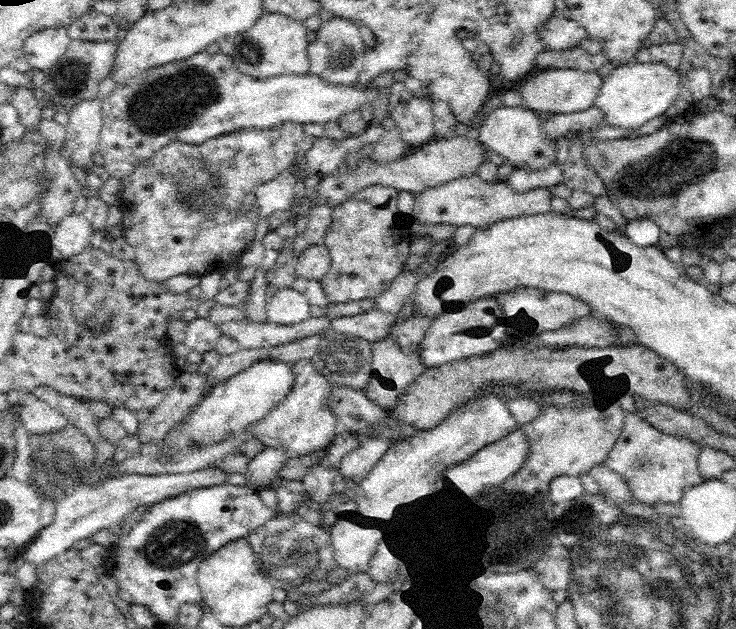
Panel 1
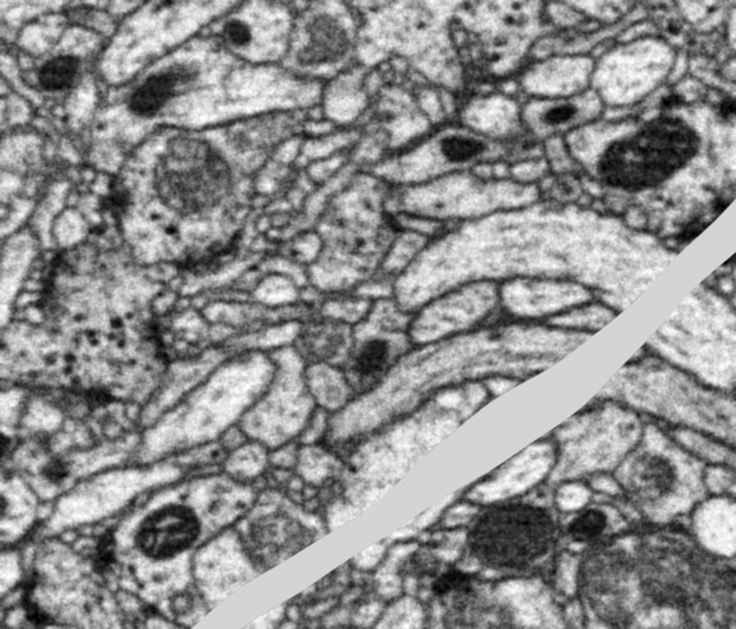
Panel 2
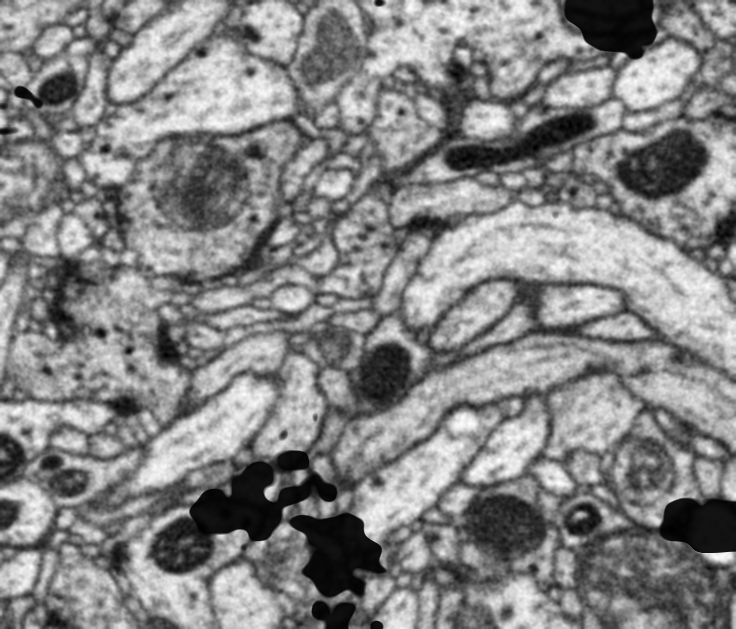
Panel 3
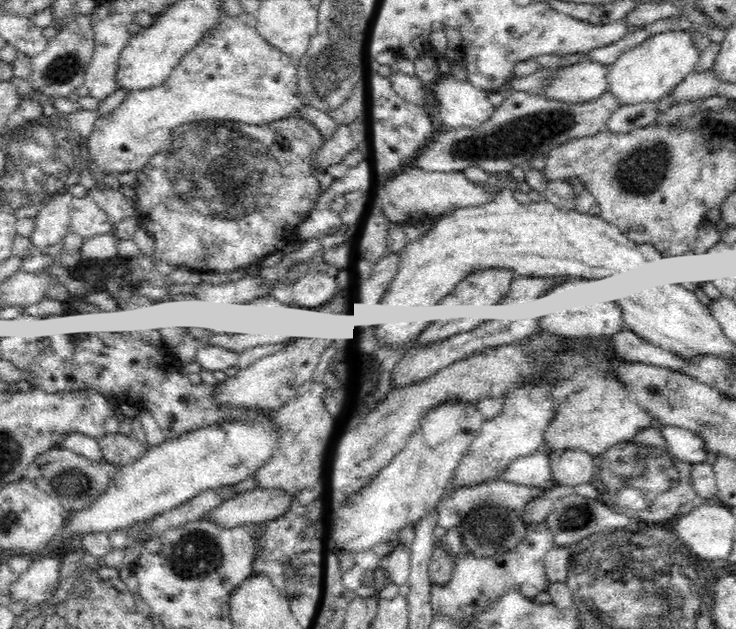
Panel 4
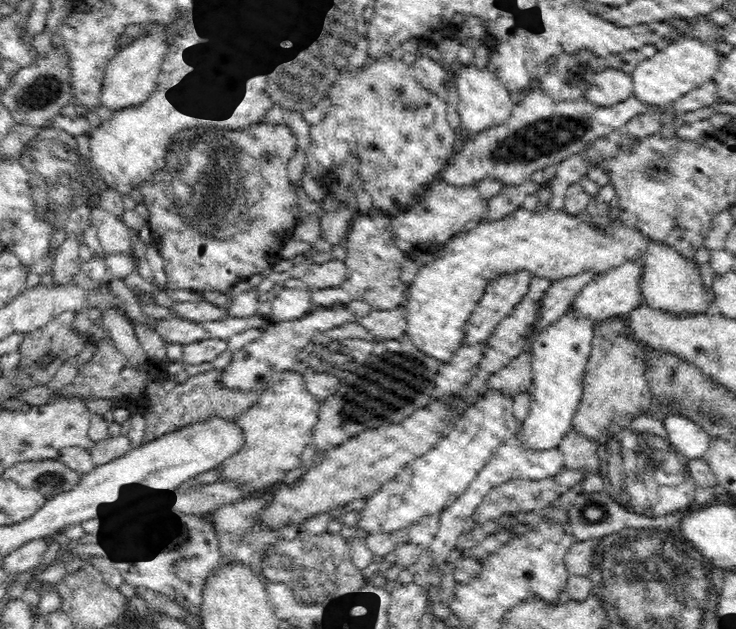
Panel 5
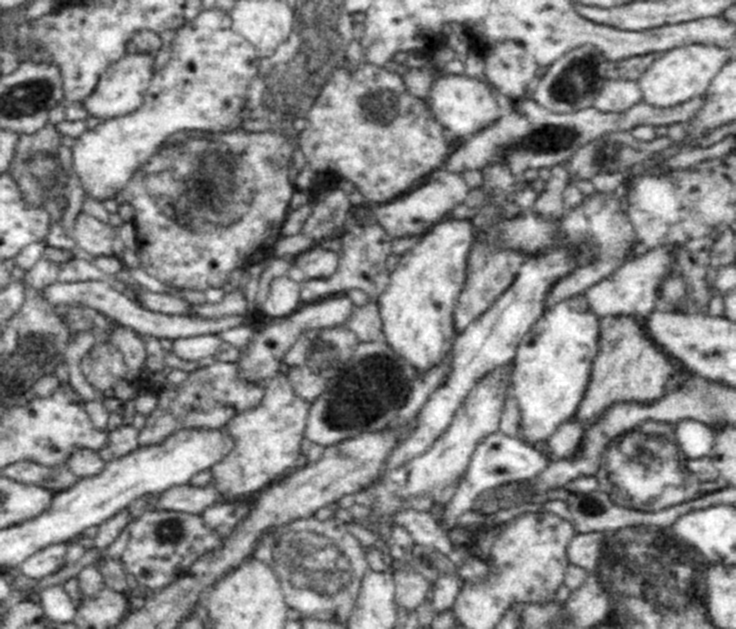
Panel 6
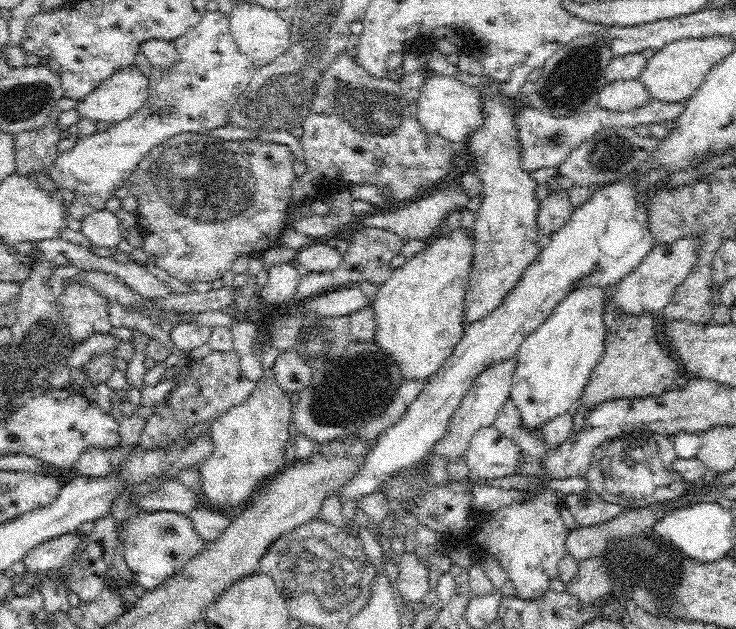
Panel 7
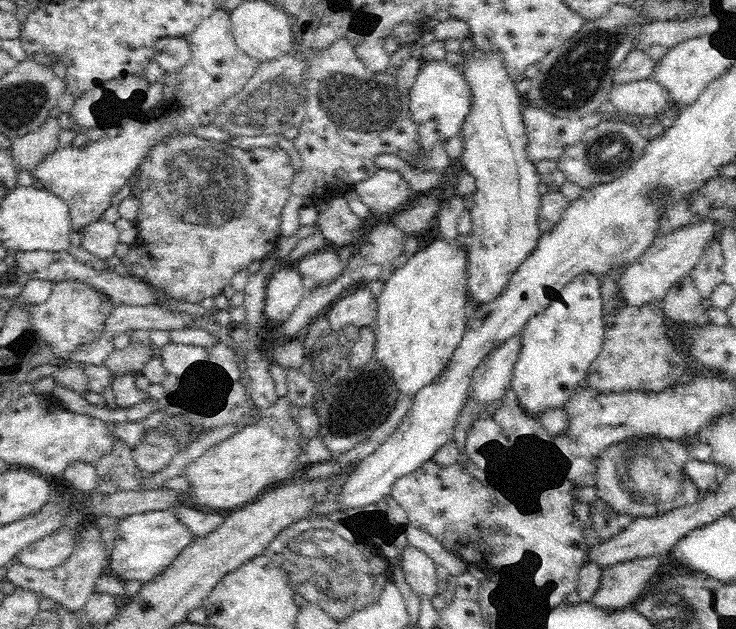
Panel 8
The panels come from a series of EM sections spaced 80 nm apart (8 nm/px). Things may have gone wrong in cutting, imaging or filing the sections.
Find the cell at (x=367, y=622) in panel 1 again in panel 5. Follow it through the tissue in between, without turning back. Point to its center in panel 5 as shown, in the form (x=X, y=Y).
(x=409, y=602)

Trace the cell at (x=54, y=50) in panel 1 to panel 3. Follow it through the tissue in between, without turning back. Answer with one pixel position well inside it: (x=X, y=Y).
(x=54, y=41)

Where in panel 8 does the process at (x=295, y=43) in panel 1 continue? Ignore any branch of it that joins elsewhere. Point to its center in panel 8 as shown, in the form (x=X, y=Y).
(x=261, y=31)

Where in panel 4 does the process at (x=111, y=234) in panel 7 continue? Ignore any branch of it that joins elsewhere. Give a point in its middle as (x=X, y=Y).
(x=88, y=221)

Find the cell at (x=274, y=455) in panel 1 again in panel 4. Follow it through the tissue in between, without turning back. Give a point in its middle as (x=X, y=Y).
(x=264, y=505)

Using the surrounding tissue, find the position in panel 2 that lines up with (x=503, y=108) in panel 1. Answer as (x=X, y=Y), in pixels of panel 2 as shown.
(x=495, y=98)

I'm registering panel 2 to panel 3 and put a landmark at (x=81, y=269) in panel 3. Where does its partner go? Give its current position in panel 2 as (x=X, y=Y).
(x=79, y=261)

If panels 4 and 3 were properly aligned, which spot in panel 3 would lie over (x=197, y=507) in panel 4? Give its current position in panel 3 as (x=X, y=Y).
(x=185, y=493)

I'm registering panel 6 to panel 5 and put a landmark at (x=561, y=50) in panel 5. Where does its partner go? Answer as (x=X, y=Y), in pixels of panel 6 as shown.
(x=557, y=60)

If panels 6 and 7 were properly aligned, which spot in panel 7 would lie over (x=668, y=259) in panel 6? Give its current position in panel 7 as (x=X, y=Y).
(x=675, y=263)

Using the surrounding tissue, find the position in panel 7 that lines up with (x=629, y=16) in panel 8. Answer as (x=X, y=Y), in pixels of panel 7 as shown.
(x=620, y=17)

